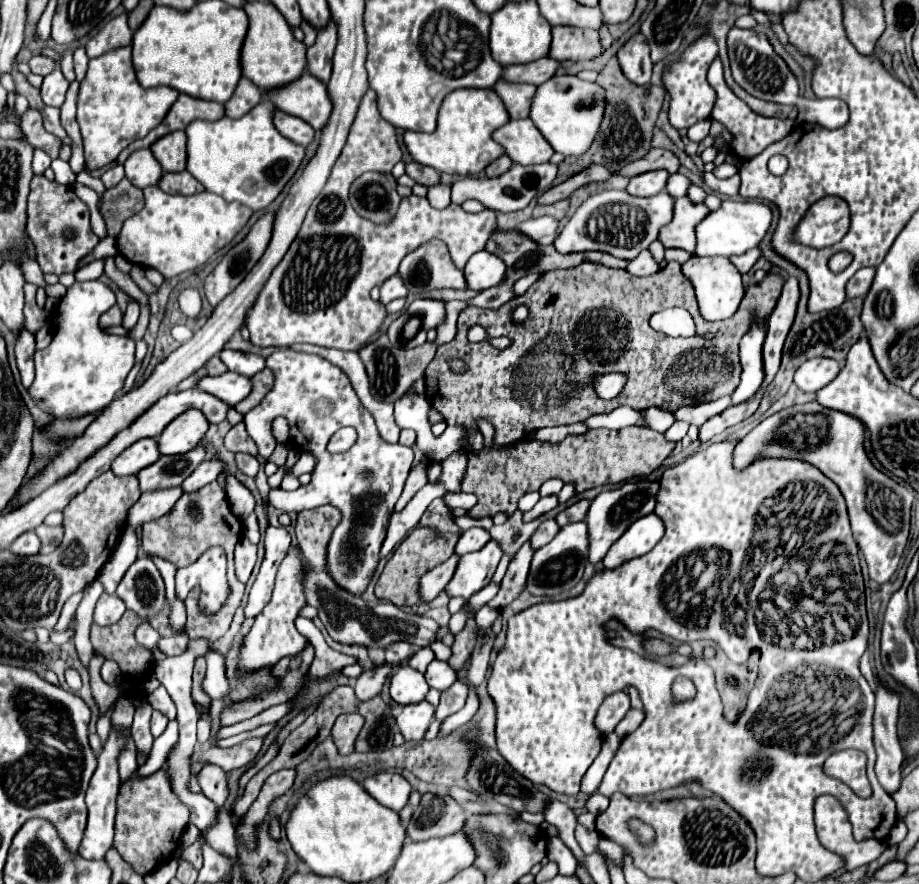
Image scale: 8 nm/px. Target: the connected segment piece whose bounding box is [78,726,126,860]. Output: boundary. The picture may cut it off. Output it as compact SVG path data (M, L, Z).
M110 728L108 740L104 744L102 754L98 756L98 768L90 780L88 792L86 792L86 806L88 806L88 824L80 842L80 854L88 860L100 860L104 858L104 852L112 846L114 838L114 816L116 816L116 798L120 790L120 774L118 774L118 756L126 748L126 734L120 728Z

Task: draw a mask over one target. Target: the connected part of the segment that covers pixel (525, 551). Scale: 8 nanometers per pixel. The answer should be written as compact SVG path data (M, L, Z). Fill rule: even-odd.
M530 542L522 544L522 548L516 552L516 556L512 556L512 562L510 562L510 566L506 570L500 592L488 602L490 608L504 608L504 606L512 604L524 592L532 556L534 556L534 550L532 550Z

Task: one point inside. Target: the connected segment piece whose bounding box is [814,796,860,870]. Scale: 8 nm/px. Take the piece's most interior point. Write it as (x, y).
(837, 836)

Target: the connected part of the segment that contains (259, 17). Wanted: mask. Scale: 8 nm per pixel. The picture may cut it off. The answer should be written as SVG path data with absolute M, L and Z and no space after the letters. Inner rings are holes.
M248 2L244 10L250 18L250 28L242 46L242 74L252 80L262 90L262 94L284 88L298 80L308 66L306 46L292 36L292 28L286 18L268 2Z

